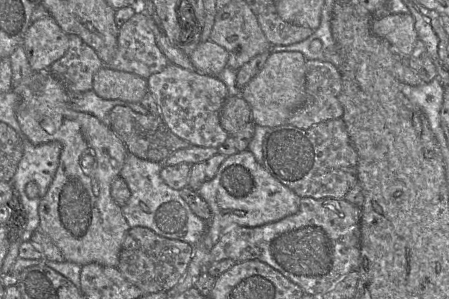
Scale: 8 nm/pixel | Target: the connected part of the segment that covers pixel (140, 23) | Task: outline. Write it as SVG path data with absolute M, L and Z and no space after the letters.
M137 8L135 14L119 27L117 52L113 60L103 66L133 73L147 80L169 63L156 44L146 12Z

